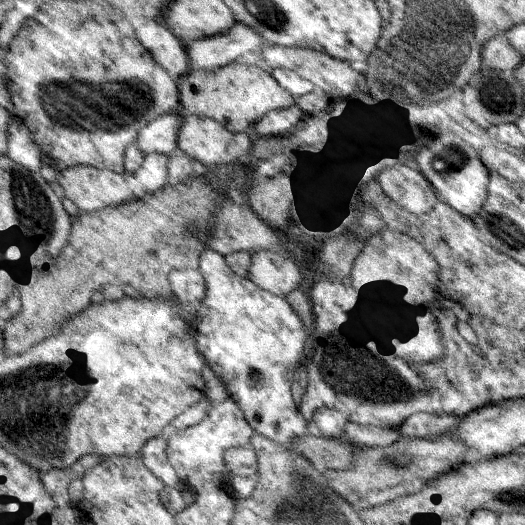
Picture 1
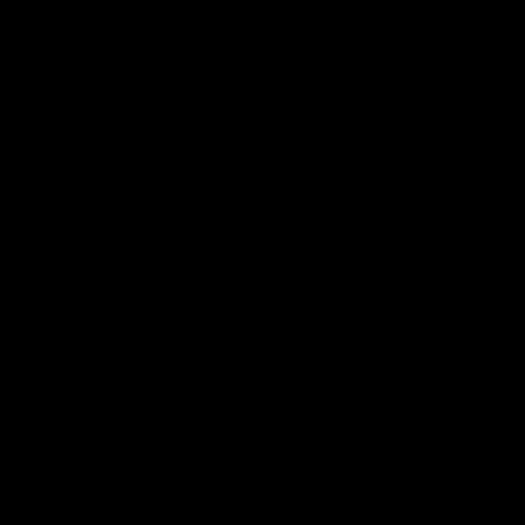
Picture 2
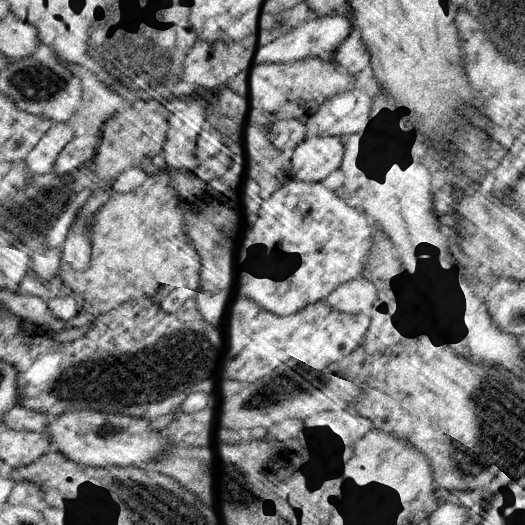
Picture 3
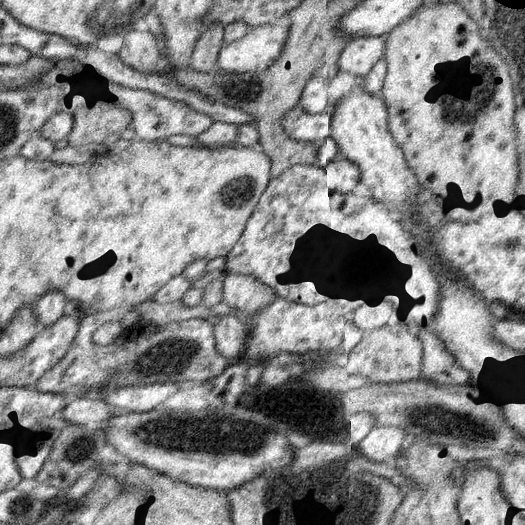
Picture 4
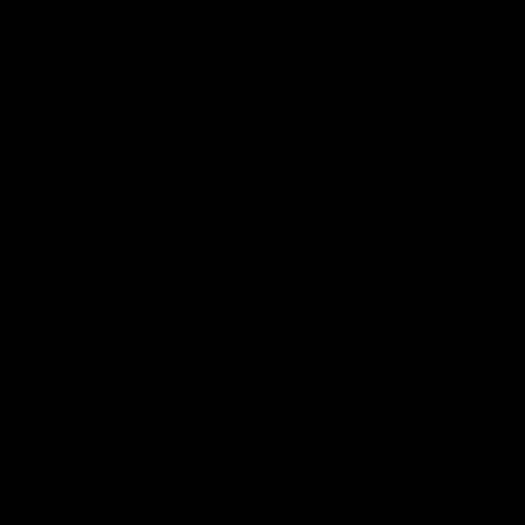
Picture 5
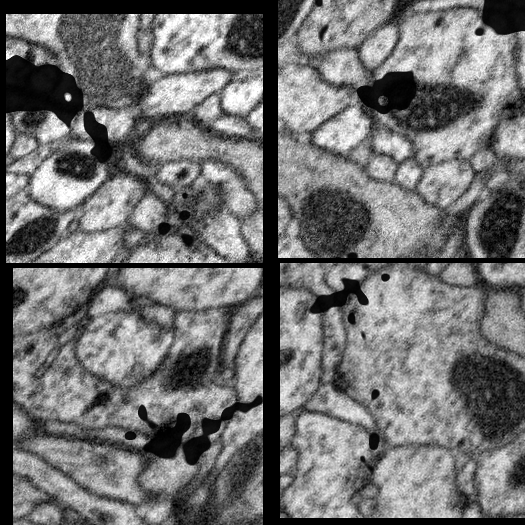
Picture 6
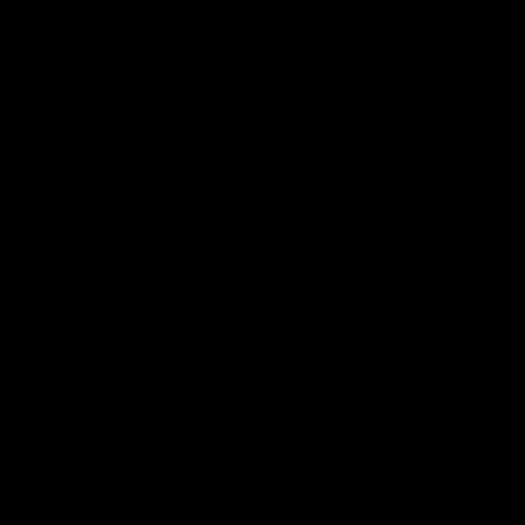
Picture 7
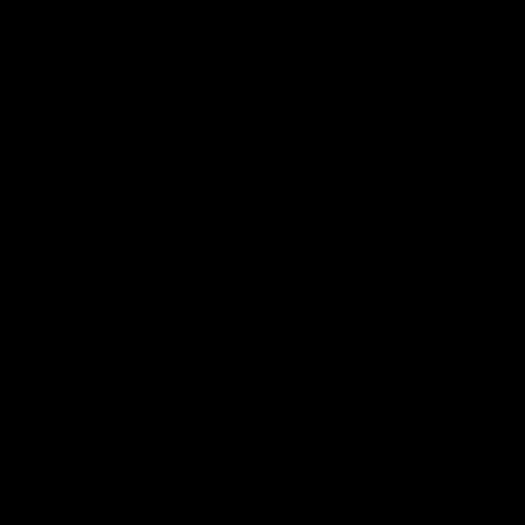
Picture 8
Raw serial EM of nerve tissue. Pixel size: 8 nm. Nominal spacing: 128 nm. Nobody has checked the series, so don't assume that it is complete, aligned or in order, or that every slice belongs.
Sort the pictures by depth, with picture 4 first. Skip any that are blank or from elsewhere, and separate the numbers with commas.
4, 3, 1, 6

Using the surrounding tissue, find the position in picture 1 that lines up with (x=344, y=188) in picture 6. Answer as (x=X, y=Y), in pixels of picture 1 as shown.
(x=195, y=193)

